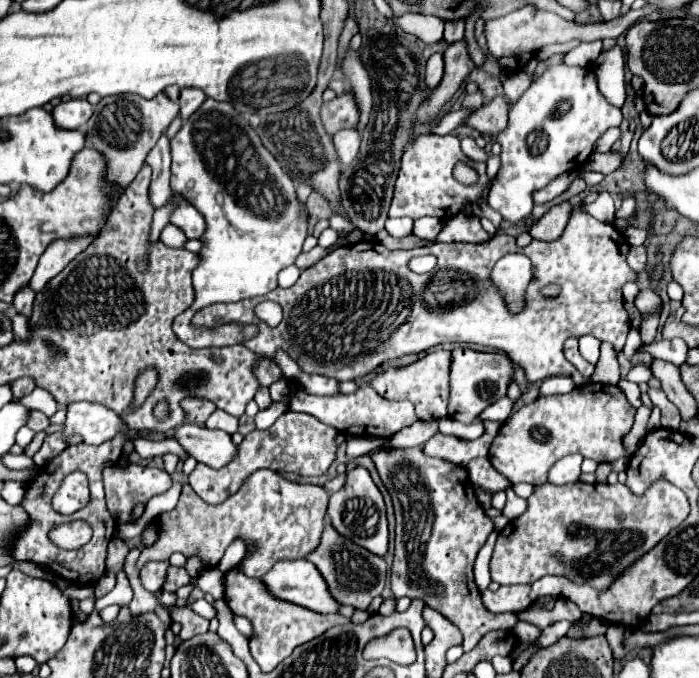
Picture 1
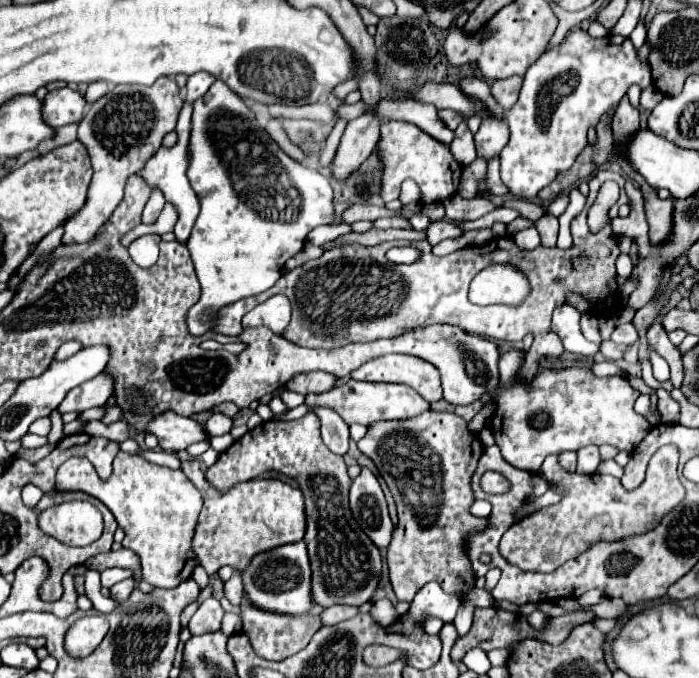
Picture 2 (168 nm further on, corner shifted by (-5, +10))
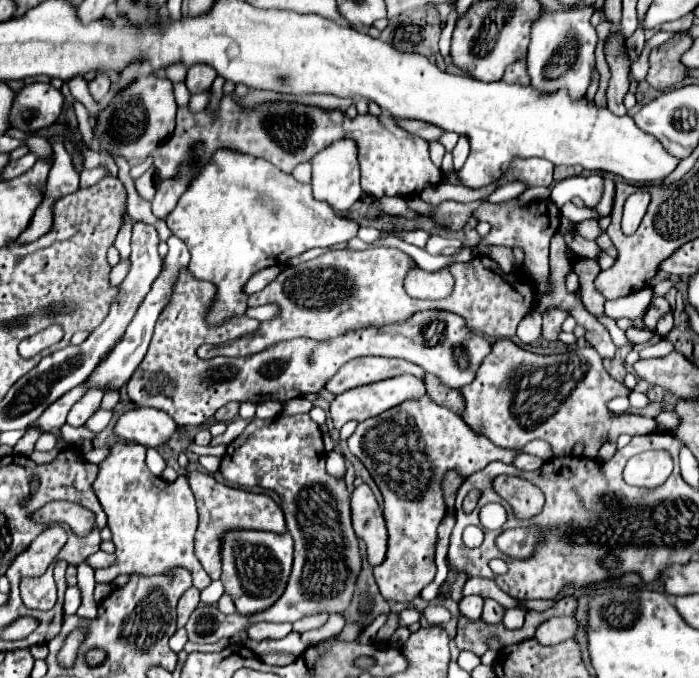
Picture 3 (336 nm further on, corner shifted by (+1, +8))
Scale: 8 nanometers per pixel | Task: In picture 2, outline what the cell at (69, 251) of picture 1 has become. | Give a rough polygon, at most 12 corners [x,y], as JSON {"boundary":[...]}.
{"boundary":[[174,78],[114,86],[77,138],[93,176],[62,244],[90,242],[176,128]]}

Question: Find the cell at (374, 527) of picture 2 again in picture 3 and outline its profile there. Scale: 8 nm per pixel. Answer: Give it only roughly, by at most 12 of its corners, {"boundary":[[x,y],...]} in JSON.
{"boundary":[[368,484],[352,494],[352,524],[370,566],[386,558],[384,514]]}

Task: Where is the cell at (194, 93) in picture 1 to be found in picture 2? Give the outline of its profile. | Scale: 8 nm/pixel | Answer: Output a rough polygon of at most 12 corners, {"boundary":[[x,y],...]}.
{"boundary":[[208,72],[188,78],[186,102],[194,104],[208,92],[216,78]]}

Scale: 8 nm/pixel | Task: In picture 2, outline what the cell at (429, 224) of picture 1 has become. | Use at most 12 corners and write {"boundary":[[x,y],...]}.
{"boundary":[[426,204],[422,212],[432,220],[442,220],[444,206],[442,204]]}

